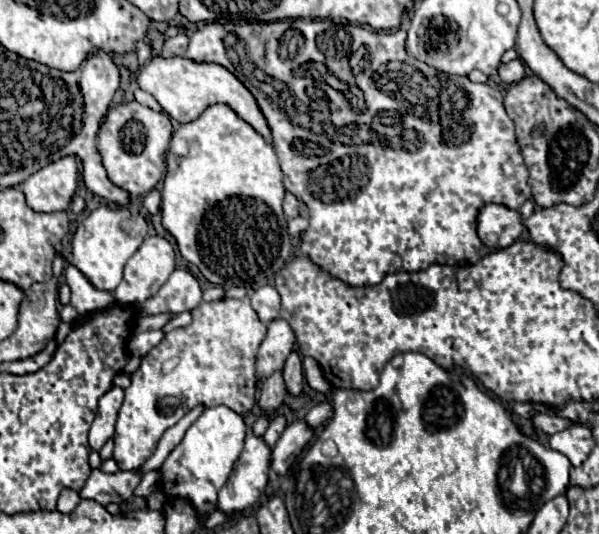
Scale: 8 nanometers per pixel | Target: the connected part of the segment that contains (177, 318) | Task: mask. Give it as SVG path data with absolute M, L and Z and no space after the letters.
M183 312L175 315L164 327L162 331L169 333L176 328L185 327L192 322L192 316L189 312Z

